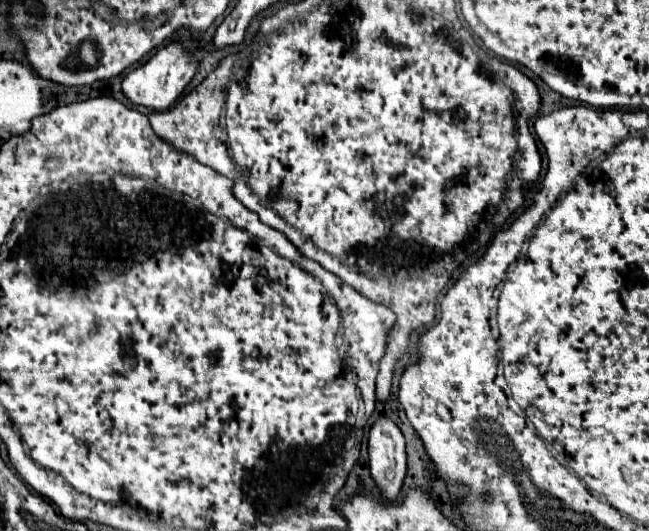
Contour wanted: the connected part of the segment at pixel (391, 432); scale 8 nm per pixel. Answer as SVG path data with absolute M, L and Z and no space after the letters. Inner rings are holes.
M379 416L369 430L369 468L387 500L395 500L405 478L405 438L399 426Z

